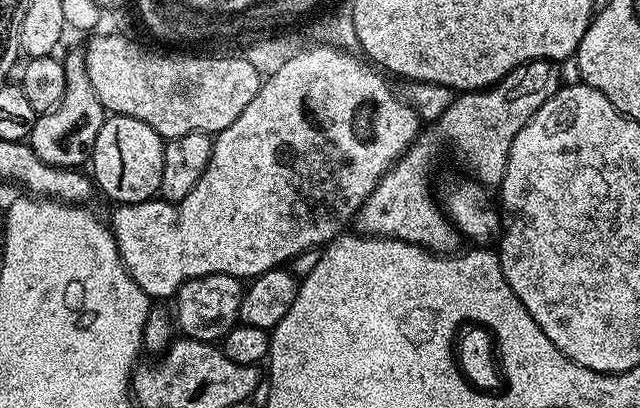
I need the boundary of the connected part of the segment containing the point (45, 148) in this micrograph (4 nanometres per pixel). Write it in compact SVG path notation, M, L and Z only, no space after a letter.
M79 51L72 52L69 56L65 55L63 61L66 70L66 94L62 94L62 102L58 102L58 106L54 106L54 110L37 115L32 127L30 143L34 154L38 154L38 158L42 158L42 162L46 162L55 168L80 170L91 161L94 142L98 142L98 130L102 130L106 113L102 102L98 102L98 94L94 90L94 86L90 86L90 78L84 69L83 55Z

